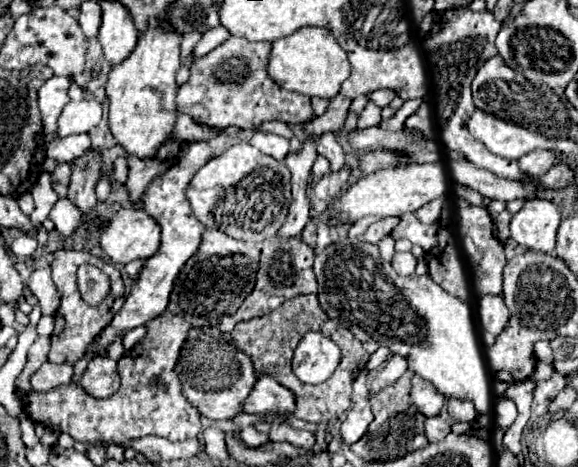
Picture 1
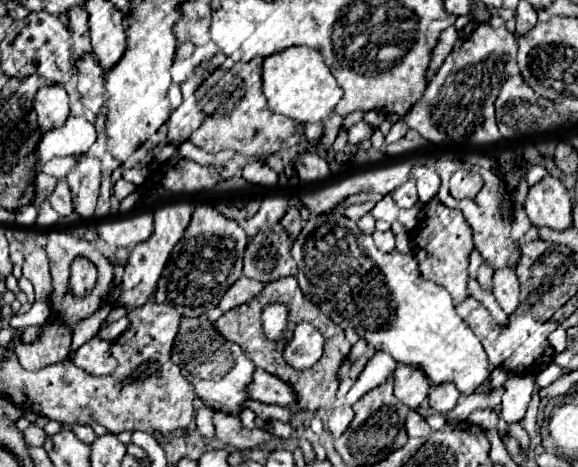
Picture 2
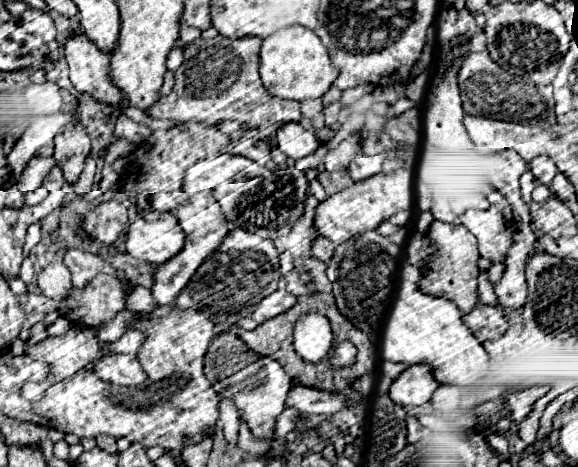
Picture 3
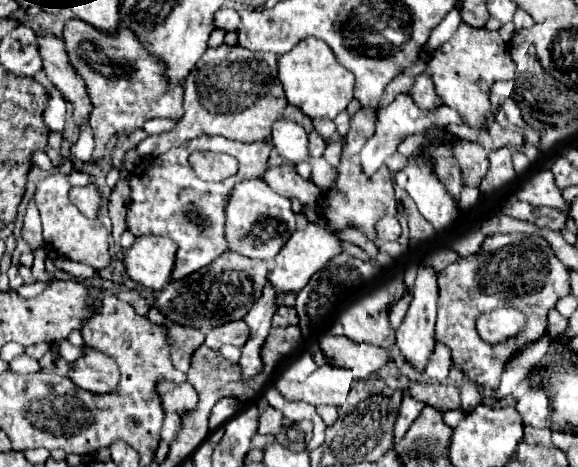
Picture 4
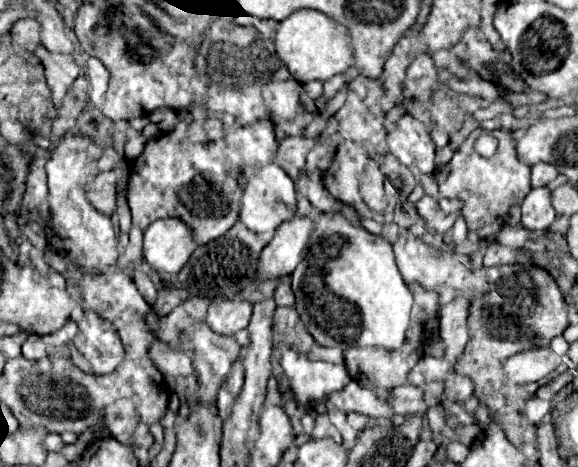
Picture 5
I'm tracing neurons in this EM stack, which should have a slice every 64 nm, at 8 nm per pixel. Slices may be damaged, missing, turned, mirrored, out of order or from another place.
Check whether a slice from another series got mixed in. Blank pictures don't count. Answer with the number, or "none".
none

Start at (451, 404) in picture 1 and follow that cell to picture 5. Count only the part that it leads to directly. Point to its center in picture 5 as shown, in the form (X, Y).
(457, 388)

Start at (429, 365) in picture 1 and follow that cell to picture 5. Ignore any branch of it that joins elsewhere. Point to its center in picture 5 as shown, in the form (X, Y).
(349, 291)

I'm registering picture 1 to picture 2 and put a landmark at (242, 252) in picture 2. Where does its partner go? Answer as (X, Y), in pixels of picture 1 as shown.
(259, 266)

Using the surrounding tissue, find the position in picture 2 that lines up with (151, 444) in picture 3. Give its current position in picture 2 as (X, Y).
(126, 427)

